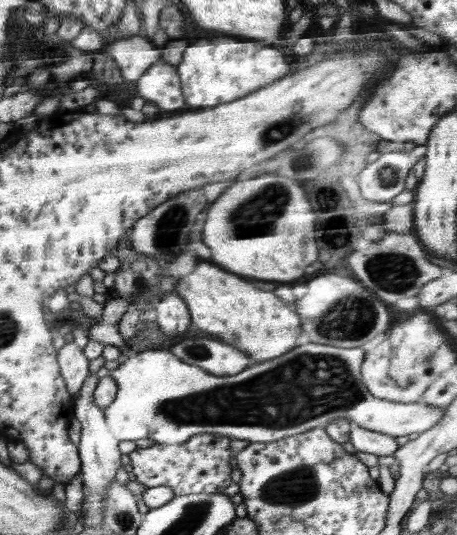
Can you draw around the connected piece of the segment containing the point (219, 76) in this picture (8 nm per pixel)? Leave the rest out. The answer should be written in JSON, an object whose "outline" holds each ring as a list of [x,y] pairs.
{"outline":[[[210,38],[210,40],[200,40],[196,44],[190,44],[184,50],[182,62],[176,71],[181,82],[181,91],[188,104],[186,108],[190,106],[210,108],[222,103],[232,103],[280,80],[290,72],[278,48],[256,40],[236,42],[232,38]]]}

